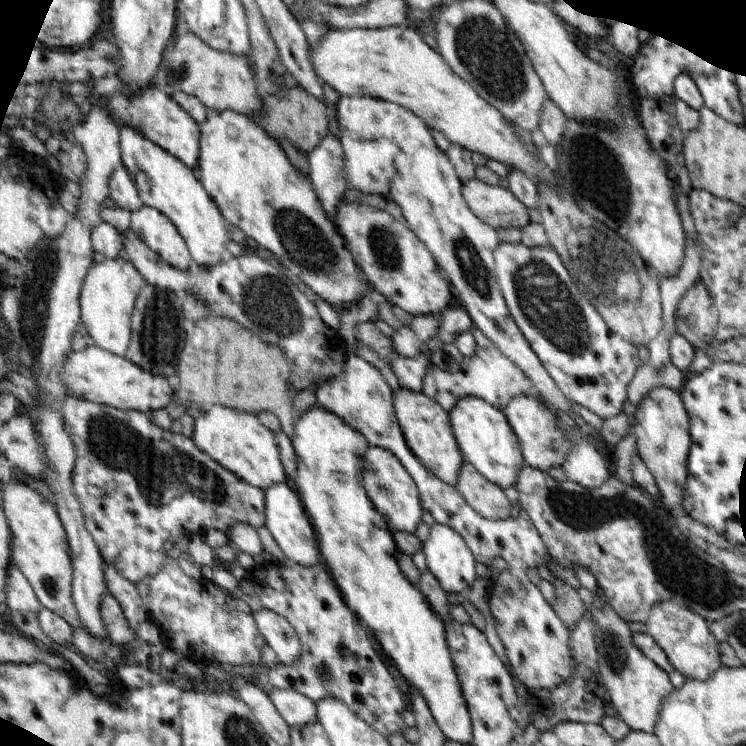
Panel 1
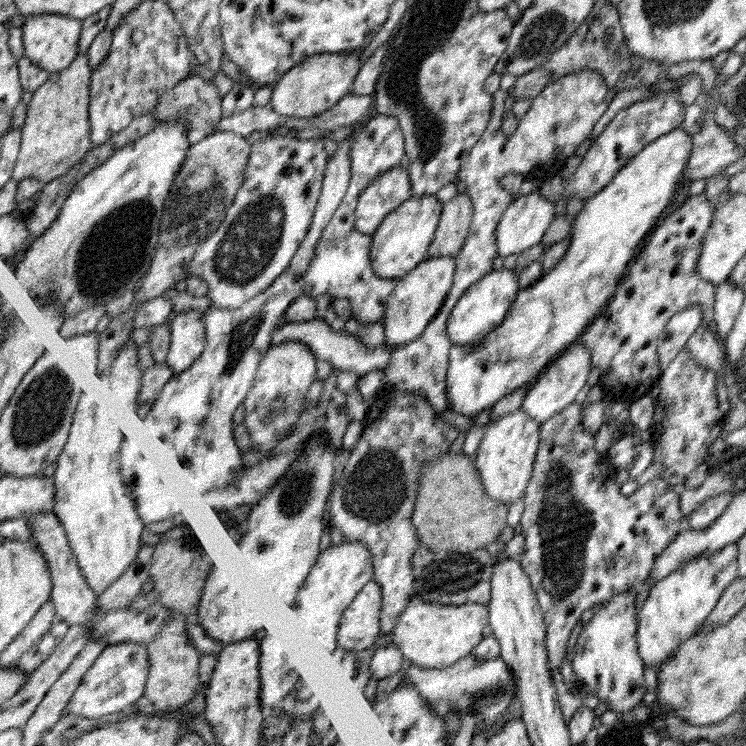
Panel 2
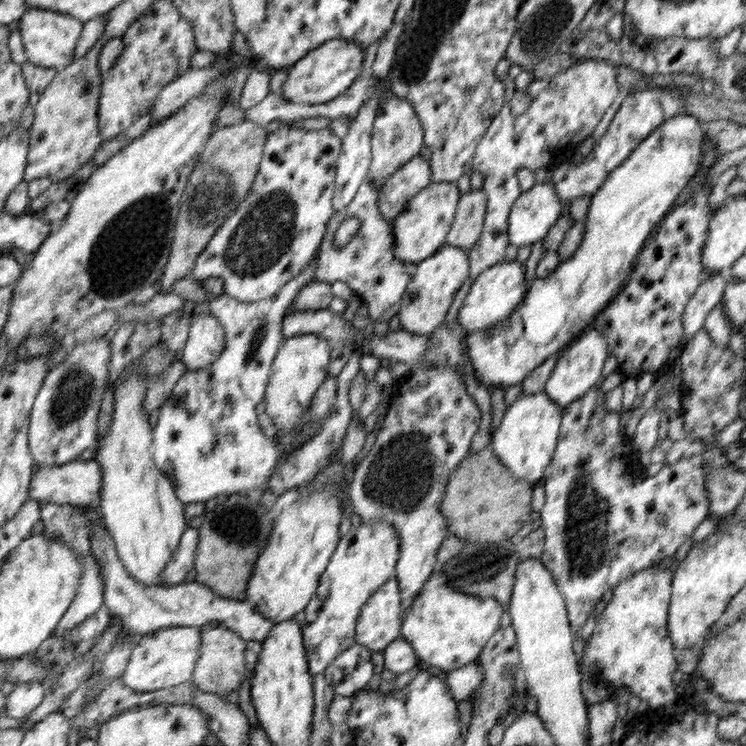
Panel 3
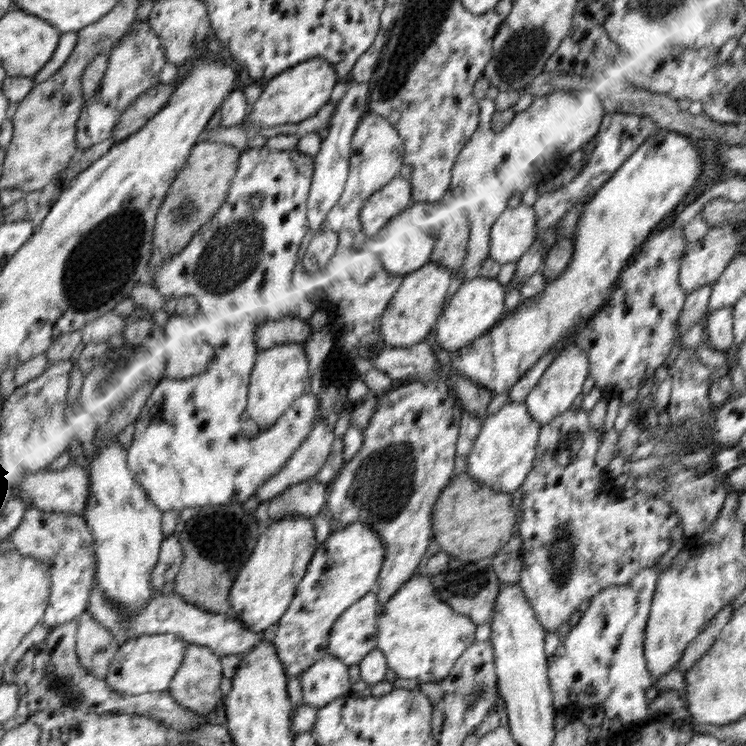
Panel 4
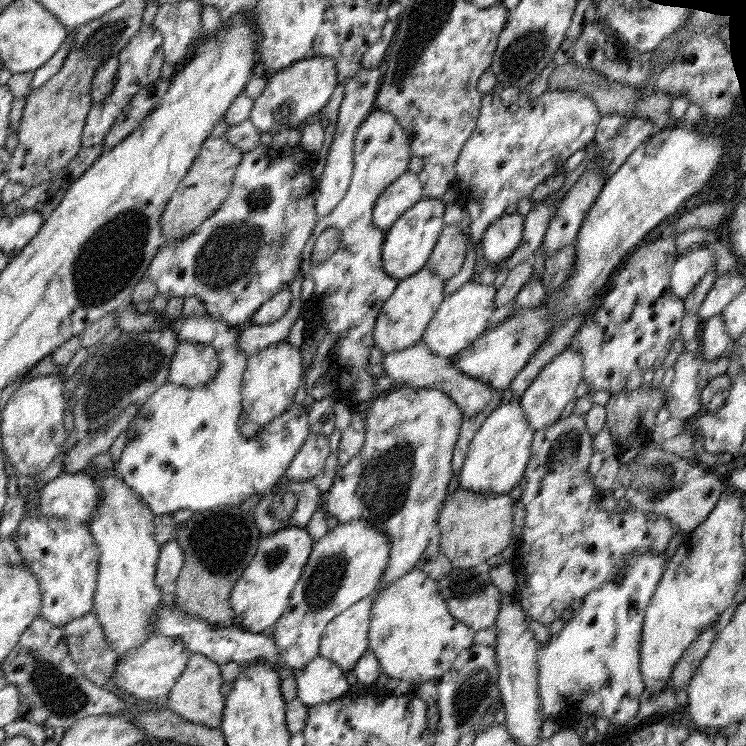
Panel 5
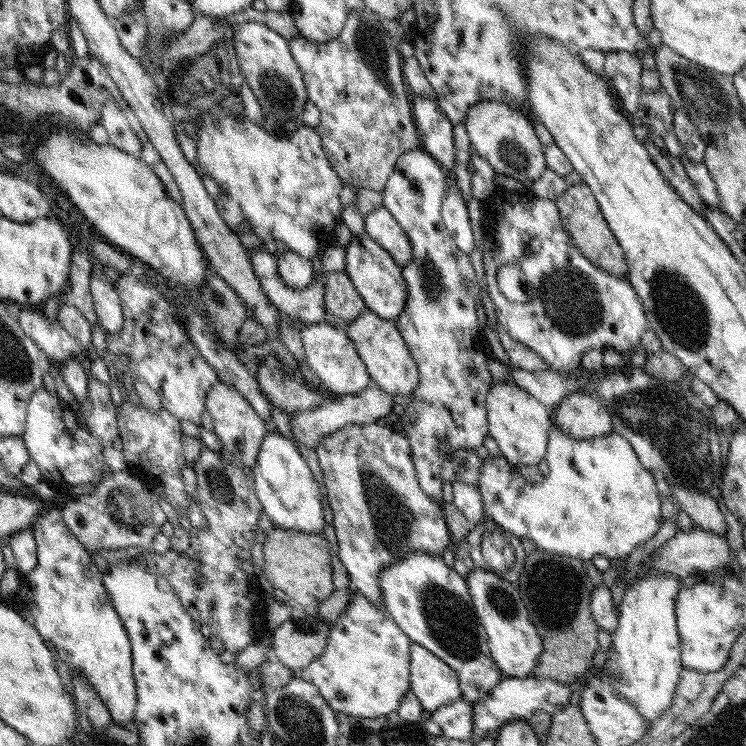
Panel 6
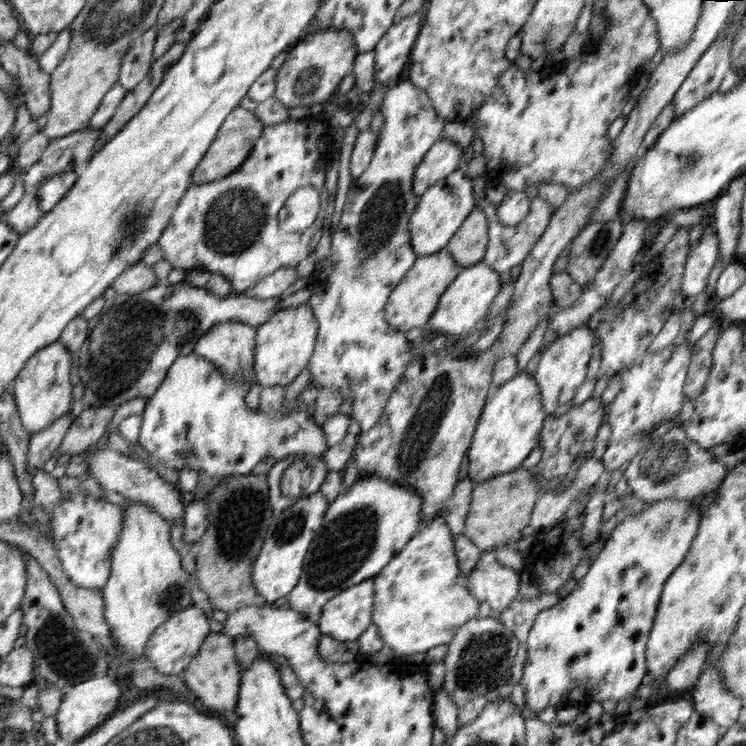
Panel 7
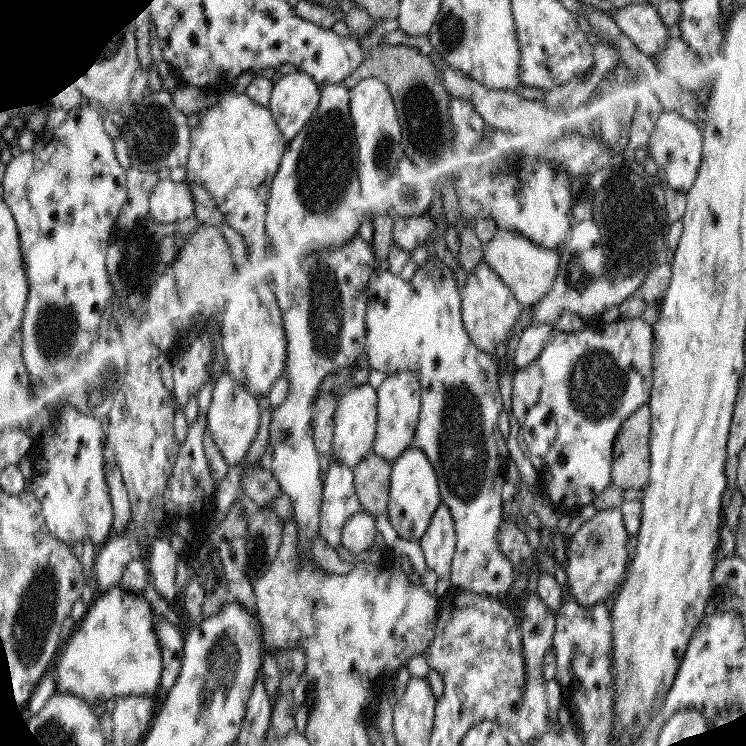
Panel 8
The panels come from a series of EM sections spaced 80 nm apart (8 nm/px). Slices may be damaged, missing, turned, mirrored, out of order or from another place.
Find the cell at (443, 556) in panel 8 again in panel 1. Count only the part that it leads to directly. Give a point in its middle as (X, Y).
(542, 448)

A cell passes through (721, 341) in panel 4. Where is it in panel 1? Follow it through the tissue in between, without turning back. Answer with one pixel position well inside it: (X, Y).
(298, 712)

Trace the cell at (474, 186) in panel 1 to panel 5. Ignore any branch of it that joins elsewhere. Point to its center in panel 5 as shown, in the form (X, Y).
(195, 364)

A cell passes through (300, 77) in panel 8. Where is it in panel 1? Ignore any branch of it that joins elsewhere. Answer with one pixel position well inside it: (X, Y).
(151, 228)

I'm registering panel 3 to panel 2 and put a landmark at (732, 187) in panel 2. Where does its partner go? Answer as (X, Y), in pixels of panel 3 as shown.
(741, 172)

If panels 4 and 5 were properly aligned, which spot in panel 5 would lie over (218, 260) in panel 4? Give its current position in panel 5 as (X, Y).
(223, 257)

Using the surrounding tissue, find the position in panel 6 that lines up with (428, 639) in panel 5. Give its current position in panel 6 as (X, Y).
(348, 677)

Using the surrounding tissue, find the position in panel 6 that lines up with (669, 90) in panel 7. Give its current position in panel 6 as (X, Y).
(152, 138)

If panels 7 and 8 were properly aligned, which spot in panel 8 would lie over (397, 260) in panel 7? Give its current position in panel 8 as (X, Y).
(430, 432)

